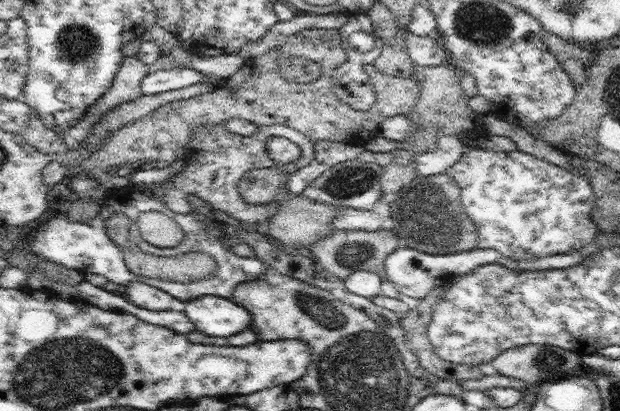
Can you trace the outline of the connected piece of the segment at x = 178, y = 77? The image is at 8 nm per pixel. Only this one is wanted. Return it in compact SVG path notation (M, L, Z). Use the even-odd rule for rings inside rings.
M176 67L170 70L153 68L142 79L140 91L144 95L156 95L172 89L184 89L200 81L206 81L205 75L191 67Z

